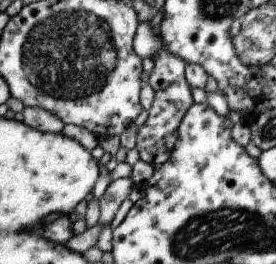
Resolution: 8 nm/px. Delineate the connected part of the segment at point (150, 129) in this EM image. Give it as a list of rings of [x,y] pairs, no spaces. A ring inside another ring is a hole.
[[[149,21],[137,23],[131,47],[133,47],[133,51],[139,59],[148,58],[153,63],[153,67],[148,74],[148,83],[154,90],[154,96],[148,109],[147,119],[143,125],[138,126],[134,148],[138,152],[139,160],[156,167],[167,160],[167,156],[176,141],[180,120],[193,103],[191,88],[184,77],[183,62],[179,60],[178,56],[172,55],[166,49],[166,46],[161,43],[157,28],[153,28]]]

